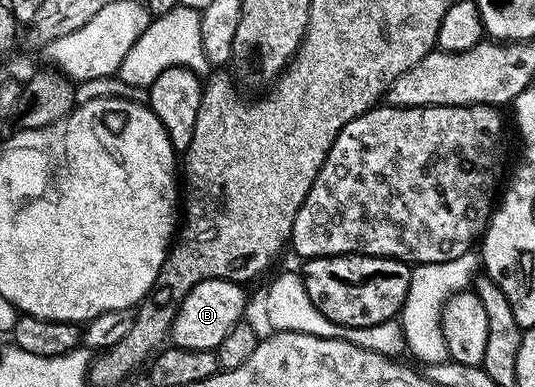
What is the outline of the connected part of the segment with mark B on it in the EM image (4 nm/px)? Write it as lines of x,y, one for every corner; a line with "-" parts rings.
209,278
198,282
196,288
192,288
192,292
188,292
188,296
184,296
184,300
178,306
174,323
170,329
169,341
175,346
189,350
217,351
224,336
228,336
228,332
232,332
236,323
243,321
245,314
242,313
246,310
246,294
242,290
245,289
239,283
229,282
227,278

